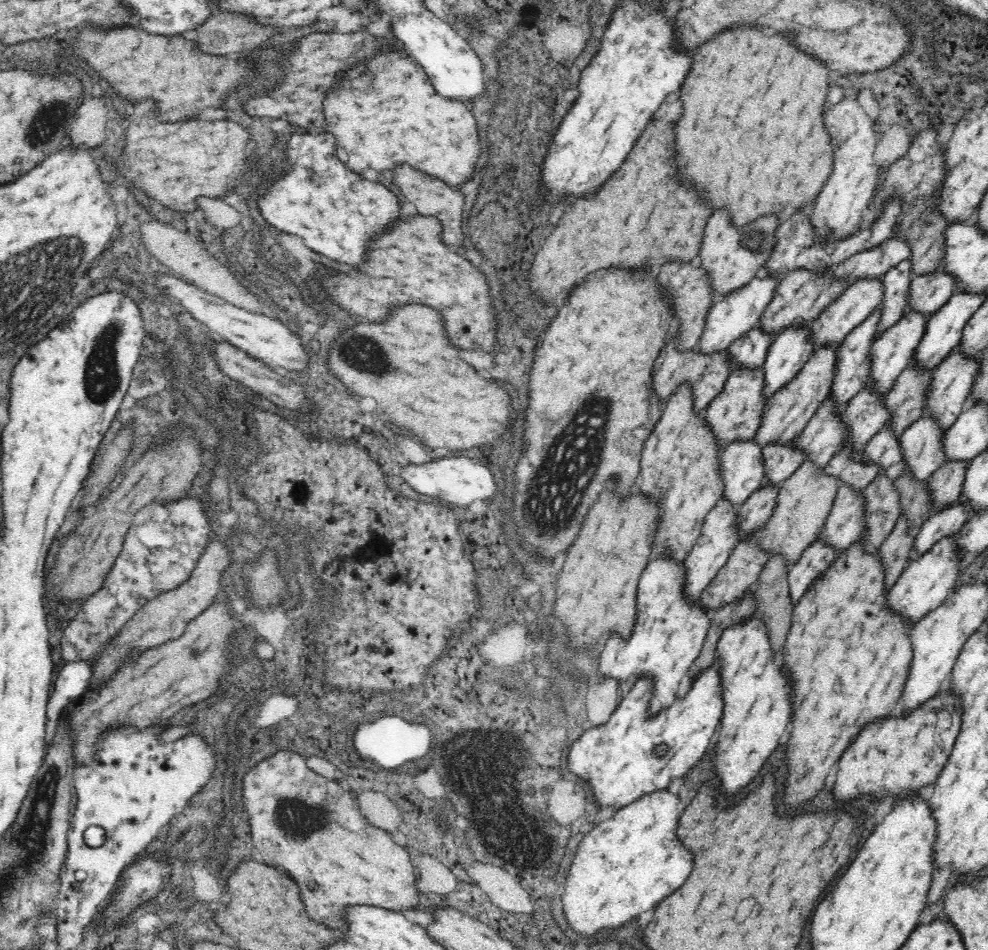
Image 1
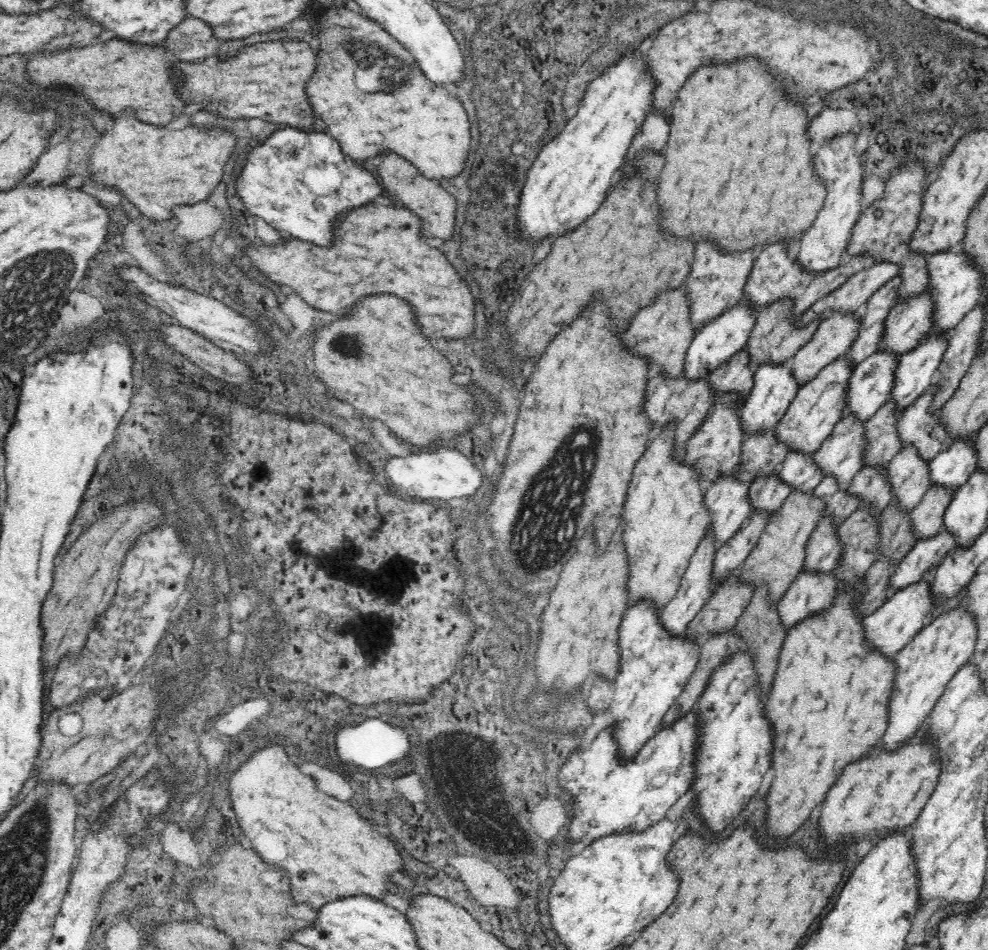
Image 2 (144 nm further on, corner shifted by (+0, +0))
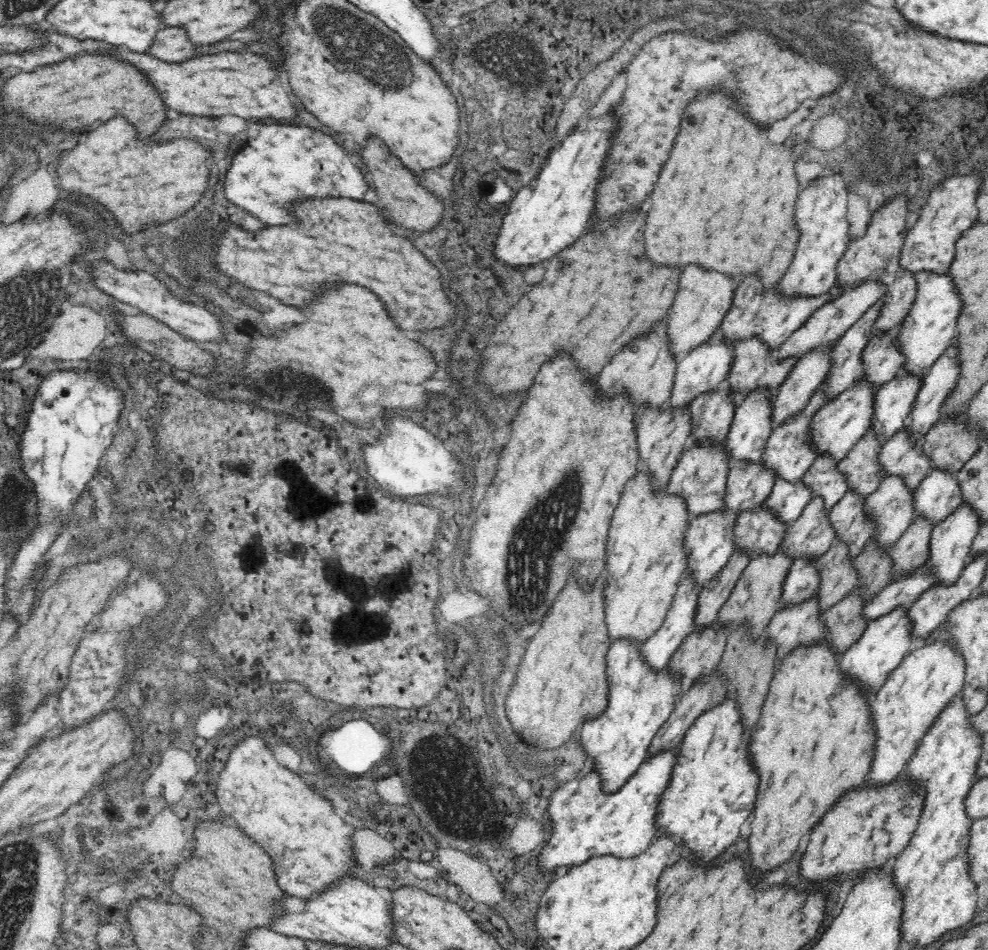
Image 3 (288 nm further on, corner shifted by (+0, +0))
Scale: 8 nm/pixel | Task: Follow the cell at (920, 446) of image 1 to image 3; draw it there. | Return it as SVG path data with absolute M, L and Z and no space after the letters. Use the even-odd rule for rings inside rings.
M888 474L866 498L866 512L876 520L876 538L882 546L892 546L916 518L914 488L900 474Z

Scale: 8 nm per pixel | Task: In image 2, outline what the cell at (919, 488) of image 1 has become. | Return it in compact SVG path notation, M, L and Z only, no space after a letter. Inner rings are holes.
M892 496L888 506L880 514L882 528L880 528L880 554L886 554L894 562L902 562L906 552L918 542L916 526L912 520L912 512L900 506L898 496Z

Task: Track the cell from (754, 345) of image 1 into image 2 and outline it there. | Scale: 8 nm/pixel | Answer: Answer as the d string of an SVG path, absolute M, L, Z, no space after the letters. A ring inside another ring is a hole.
M748 346L740 348L732 358L722 362L710 376L708 382L716 390L716 398L724 392L738 392L742 396L750 396L754 388L754 376L756 376L756 362L752 362Z

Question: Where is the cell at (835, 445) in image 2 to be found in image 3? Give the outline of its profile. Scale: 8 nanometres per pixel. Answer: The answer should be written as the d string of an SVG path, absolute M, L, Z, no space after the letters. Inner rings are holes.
M828 452L820 454L820 456L814 460L814 464L812 464L812 466L808 468L808 472L802 476L802 482L806 482L806 484L814 490L814 496L822 496L822 498L824 498L828 510L832 510L832 506L834 506L838 500L842 500L844 494L850 490L850 488L848 488L848 476L838 470L836 458L834 458L832 454L828 454Z

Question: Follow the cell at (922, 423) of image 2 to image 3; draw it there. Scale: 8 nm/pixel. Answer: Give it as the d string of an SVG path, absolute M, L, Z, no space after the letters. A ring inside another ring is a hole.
M908 422L902 430L892 434L882 448L880 460L886 474L900 474L908 486L918 488L922 478L932 470L932 458L922 448L922 442L914 438Z

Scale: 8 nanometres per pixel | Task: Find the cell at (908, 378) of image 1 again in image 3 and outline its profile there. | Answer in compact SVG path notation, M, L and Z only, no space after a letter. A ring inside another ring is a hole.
M870 428L862 438L858 438L846 458L838 462L838 470L848 476L850 490L854 488L864 496L870 496L888 476L880 460L882 448L884 438L880 438L876 428Z

